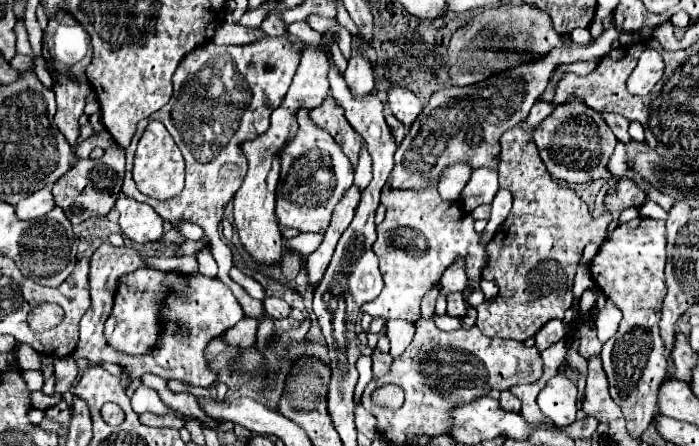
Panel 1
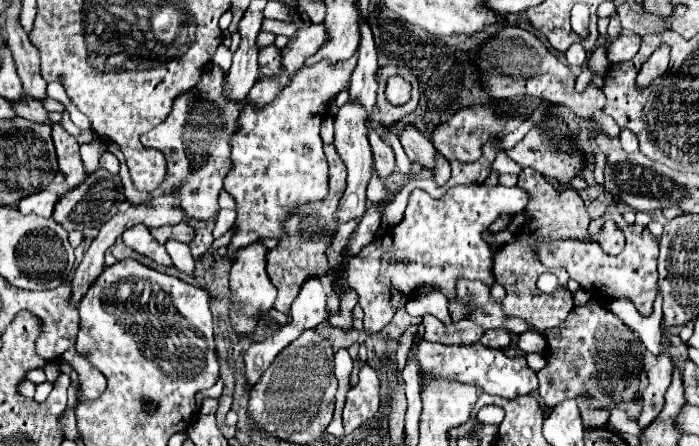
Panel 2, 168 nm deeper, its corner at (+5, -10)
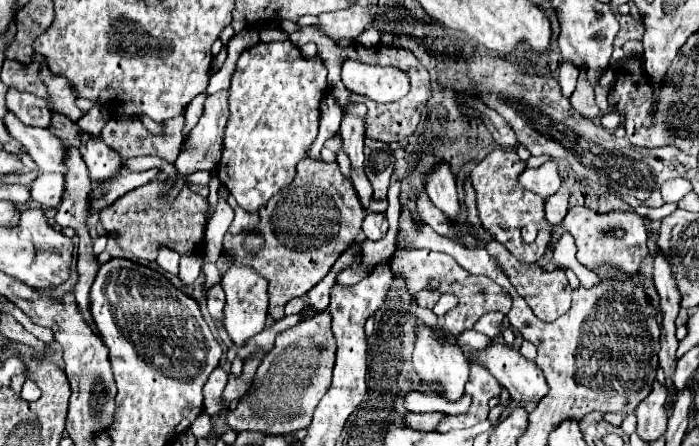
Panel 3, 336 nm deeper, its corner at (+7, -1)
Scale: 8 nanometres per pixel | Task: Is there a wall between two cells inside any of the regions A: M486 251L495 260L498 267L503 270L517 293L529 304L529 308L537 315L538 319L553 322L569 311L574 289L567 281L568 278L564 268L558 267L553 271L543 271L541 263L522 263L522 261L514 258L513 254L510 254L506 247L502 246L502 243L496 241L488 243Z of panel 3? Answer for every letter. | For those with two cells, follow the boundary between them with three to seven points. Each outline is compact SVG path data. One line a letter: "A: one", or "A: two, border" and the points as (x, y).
A: one

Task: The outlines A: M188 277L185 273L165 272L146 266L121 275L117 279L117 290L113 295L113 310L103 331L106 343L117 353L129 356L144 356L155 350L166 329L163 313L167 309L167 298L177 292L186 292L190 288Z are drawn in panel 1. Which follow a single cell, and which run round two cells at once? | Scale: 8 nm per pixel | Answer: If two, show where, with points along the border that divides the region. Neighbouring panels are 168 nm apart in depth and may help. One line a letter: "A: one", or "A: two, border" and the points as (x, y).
A: one

